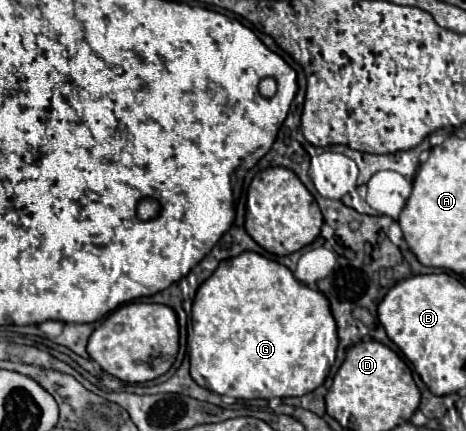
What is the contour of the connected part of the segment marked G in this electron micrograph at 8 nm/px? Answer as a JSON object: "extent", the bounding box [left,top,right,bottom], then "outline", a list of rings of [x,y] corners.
{"extent":[187,251,337,399],"outline":[[[252,251],[218,265],[212,277],[200,285],[193,299],[191,318],[192,332],[187,335],[190,375],[200,387],[220,395],[234,399],[306,395],[324,383],[336,360],[337,325],[328,299],[320,291],[298,283],[288,267]]]}

